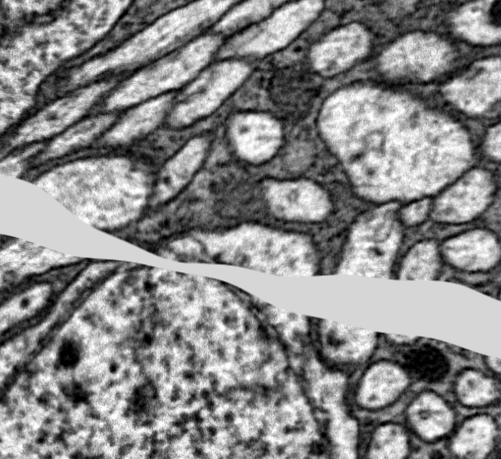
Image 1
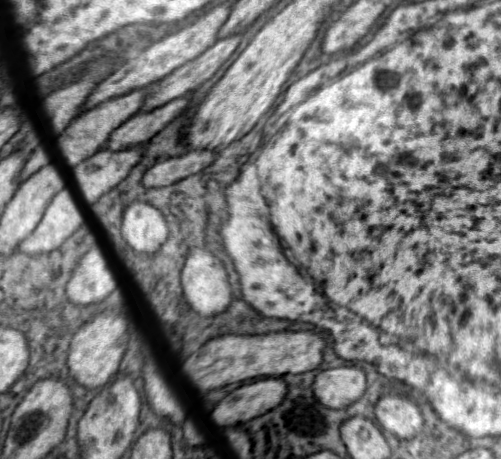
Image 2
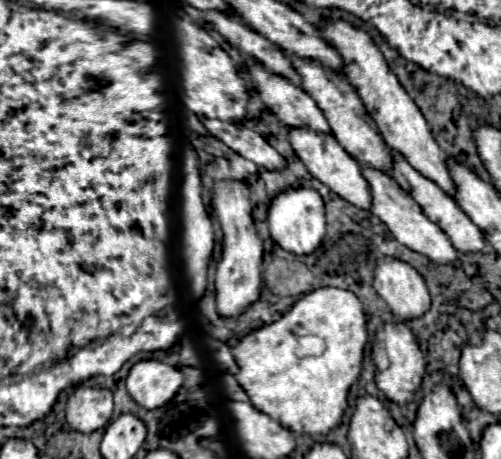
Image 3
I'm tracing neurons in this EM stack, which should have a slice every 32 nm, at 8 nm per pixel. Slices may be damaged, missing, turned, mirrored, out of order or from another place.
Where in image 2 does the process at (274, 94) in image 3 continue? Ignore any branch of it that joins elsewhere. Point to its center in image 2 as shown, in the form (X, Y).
(137, 130)

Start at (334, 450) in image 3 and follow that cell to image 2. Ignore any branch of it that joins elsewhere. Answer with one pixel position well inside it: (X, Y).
(150, 457)

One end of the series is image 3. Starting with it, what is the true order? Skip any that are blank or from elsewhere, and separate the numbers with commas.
3, 1, 2

